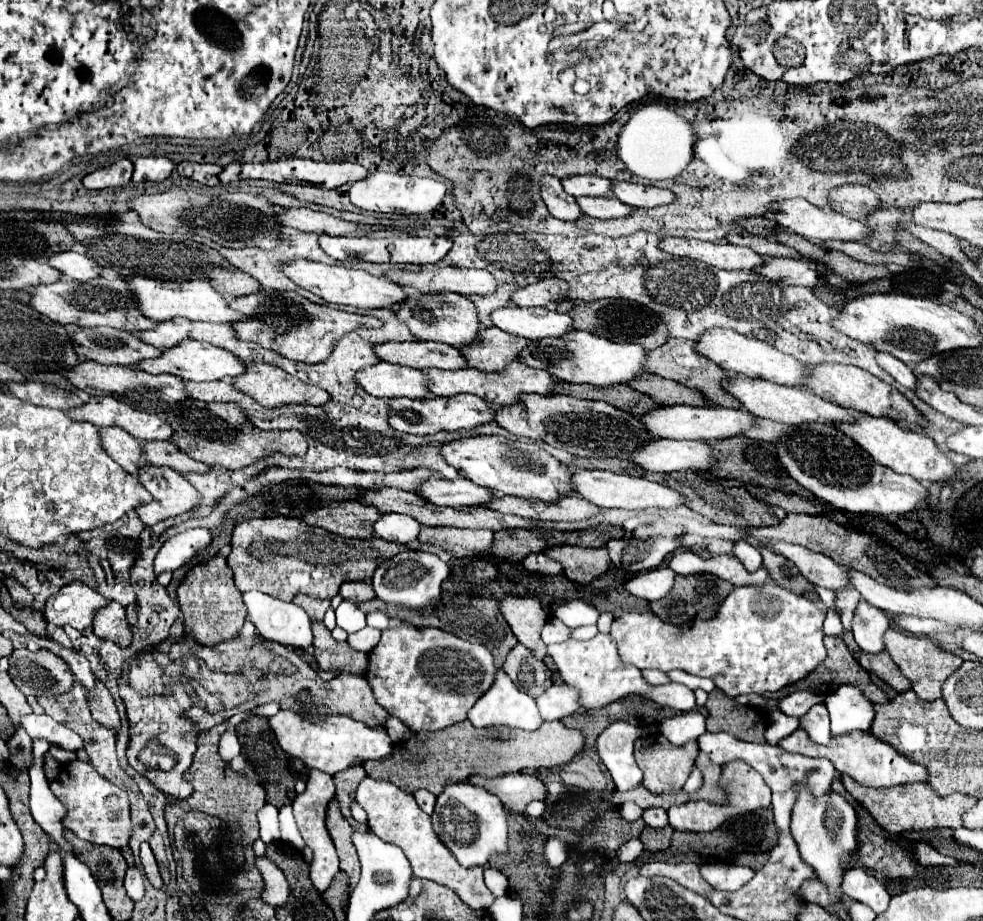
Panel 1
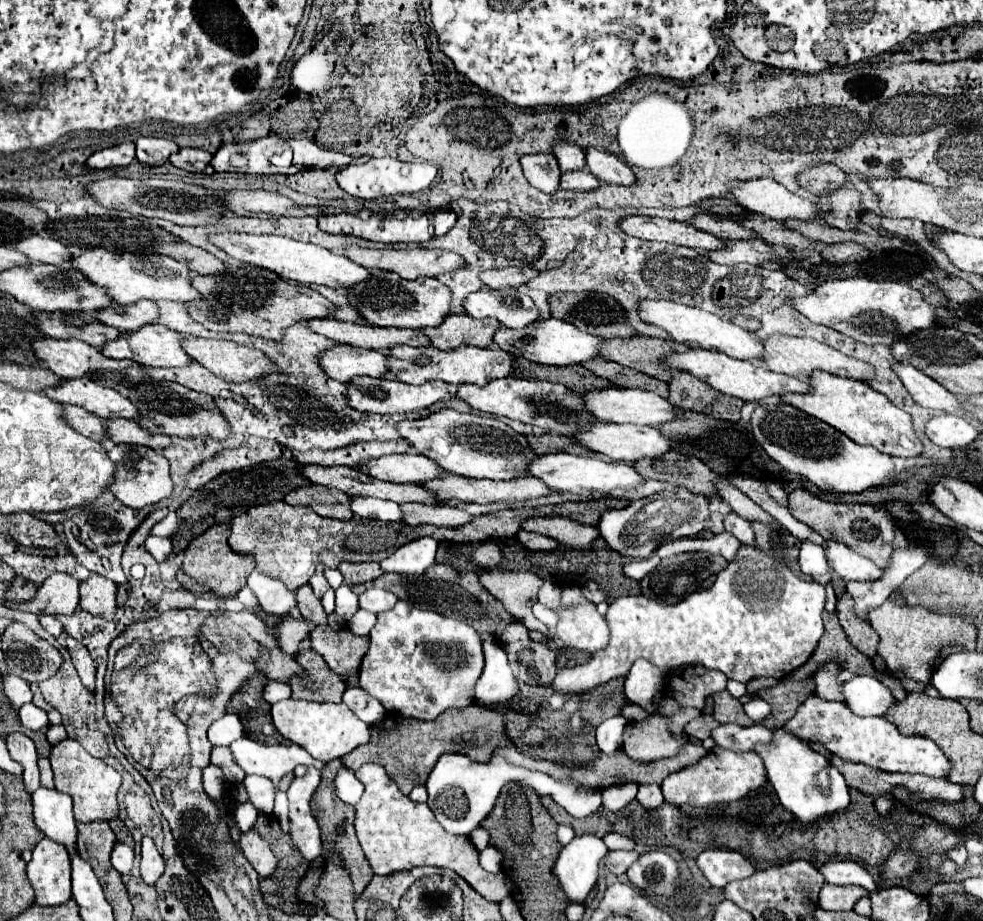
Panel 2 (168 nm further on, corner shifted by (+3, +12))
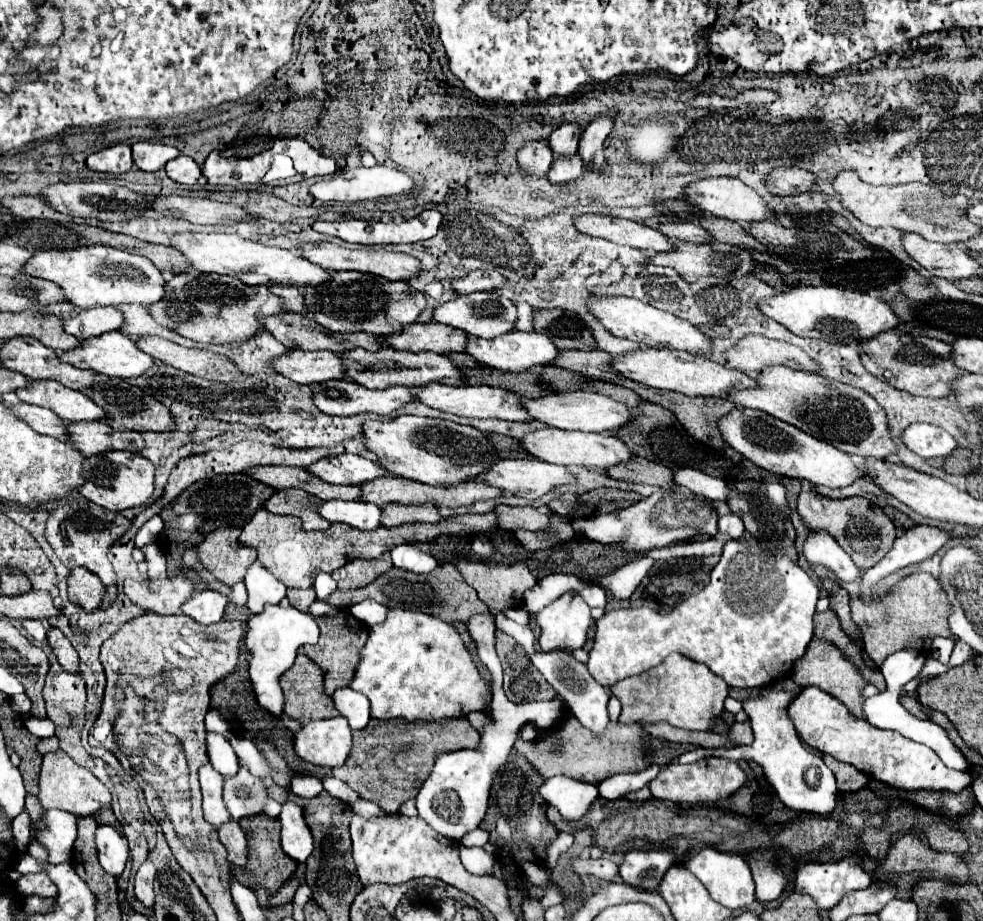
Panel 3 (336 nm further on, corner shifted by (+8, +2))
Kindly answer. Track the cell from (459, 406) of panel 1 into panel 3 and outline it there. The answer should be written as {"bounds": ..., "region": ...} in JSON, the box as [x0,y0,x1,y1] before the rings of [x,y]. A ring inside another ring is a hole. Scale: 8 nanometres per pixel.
{"bounds":[312,379,418,417],"region":[[[334,379],[328,383],[320,383],[320,387],[312,387],[312,391],[316,391],[316,407],[320,407],[320,411],[324,411],[326,415],[338,415],[338,417],[352,417],[352,415],[362,415],[362,413],[392,415],[400,407],[418,401],[410,387],[390,387],[390,389],[378,391],[378,389],[366,389],[346,379]]]}

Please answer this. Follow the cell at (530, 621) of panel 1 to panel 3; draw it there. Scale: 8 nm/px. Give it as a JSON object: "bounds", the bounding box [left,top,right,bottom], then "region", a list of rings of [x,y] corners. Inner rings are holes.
{"bounds":[450,559,536,613],"region":[[[450,559],[450,561],[458,567],[464,581],[478,591],[480,601],[484,601],[488,605],[488,609],[494,613],[502,613],[506,609],[520,607],[524,593],[536,585],[536,579],[532,577],[532,573],[528,571],[528,567],[524,563],[504,567],[504,565],[488,565],[488,563],[480,563],[480,561],[462,561],[462,559]]]}

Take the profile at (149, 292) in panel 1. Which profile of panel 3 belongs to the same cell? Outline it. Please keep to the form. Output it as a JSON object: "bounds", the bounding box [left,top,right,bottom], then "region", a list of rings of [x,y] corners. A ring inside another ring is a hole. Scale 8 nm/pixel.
{"bounds":[24,245,164,309],"region":[[[92,245],[92,247],[76,247],[68,251],[38,251],[24,273],[54,281],[62,287],[66,299],[80,309],[92,307],[116,307],[124,303],[152,305],[164,297],[164,277],[158,267],[140,255],[130,255],[126,251]]]}

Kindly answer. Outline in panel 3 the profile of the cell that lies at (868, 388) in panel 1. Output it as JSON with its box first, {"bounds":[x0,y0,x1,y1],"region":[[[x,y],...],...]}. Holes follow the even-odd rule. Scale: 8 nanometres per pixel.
{"bounds":[724,335,818,375],"region":[[[748,335],[740,339],[730,351],[724,353],[724,357],[734,369],[748,375],[756,375],[770,365],[784,365],[808,373],[818,373],[816,361],[810,359],[800,347],[786,341],[766,339],[762,335]]]}

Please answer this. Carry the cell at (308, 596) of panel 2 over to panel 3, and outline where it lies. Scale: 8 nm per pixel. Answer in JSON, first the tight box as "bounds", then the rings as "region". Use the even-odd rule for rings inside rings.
{"bounds":[288,589,316,613],"region":[[[288,589],[288,601],[292,607],[296,607],[298,611],[306,613],[310,609],[310,605],[316,601],[314,589]]]}

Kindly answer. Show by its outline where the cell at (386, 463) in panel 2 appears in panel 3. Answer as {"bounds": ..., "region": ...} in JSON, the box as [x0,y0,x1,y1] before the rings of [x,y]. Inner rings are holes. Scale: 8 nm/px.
{"bounds":[308,455,390,485],"region":[[[338,455],[332,459],[322,459],[320,463],[308,467],[308,471],[336,485],[362,485],[366,481],[390,475],[378,461],[370,461],[358,455]]]}

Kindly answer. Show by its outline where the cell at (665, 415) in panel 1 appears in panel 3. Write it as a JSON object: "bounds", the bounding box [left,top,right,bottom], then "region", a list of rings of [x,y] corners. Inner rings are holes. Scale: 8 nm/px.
{"bounds":[524,391,632,433],"region":[[[572,391],[572,393],[554,393],[540,399],[526,399],[524,405],[528,413],[550,427],[558,429],[576,429],[576,431],[594,431],[594,433],[614,433],[616,429],[628,425],[632,421],[632,409],[612,397],[590,393],[590,391]]]}

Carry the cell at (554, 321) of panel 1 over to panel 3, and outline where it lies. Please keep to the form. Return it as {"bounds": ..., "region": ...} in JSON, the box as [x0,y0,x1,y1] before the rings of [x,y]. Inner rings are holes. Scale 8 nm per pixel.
{"bounds":[434,293,516,339],"region":[[[472,293],[472,295],[458,295],[456,299],[442,303],[434,309],[434,321],[462,329],[470,335],[484,337],[484,339],[494,339],[498,335],[510,333],[516,325],[516,305],[506,299],[506,297],[496,297],[492,293]]]}

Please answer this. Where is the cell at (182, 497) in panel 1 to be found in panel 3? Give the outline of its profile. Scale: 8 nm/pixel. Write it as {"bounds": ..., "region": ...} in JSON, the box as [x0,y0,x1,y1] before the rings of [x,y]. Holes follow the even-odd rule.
{"bounds":[80,451,154,511],"region":[[[106,451],[104,455],[94,455],[86,459],[88,465],[88,483],[80,487],[80,493],[110,511],[124,511],[130,507],[146,505],[154,493],[154,467],[140,453],[128,451]]]}

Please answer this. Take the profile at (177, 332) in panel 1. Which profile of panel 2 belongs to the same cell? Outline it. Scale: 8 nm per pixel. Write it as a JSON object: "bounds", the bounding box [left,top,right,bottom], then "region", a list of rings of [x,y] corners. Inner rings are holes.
{"bounds":[97,299,159,333],"region":[[[145,299],[145,301],[137,301],[137,305],[105,307],[97,313],[97,319],[103,325],[113,325],[115,329],[131,333],[143,325],[153,323],[157,319],[157,315],[159,315],[157,305],[153,301]]]}

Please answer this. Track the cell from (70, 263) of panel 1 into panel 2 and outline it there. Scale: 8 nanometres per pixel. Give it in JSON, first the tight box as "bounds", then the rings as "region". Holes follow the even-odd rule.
{"bounds":[13,235,71,265],"region":[[[31,235],[25,239],[19,239],[13,245],[19,253],[27,255],[29,263],[51,263],[51,265],[61,265],[69,261],[71,251],[61,245],[57,239],[43,237],[43,235]]]}

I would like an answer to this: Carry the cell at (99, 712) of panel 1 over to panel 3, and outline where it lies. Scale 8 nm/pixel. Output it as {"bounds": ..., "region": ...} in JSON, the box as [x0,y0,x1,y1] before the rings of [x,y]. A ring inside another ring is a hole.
{"bounds":[48,629,80,675],"region":[[[50,629],[48,631],[48,643],[50,643],[50,647],[54,647],[54,653],[58,657],[58,663],[66,671],[70,671],[74,675],[80,675],[80,659],[78,659],[78,653],[70,645],[70,641],[58,629]]]}

